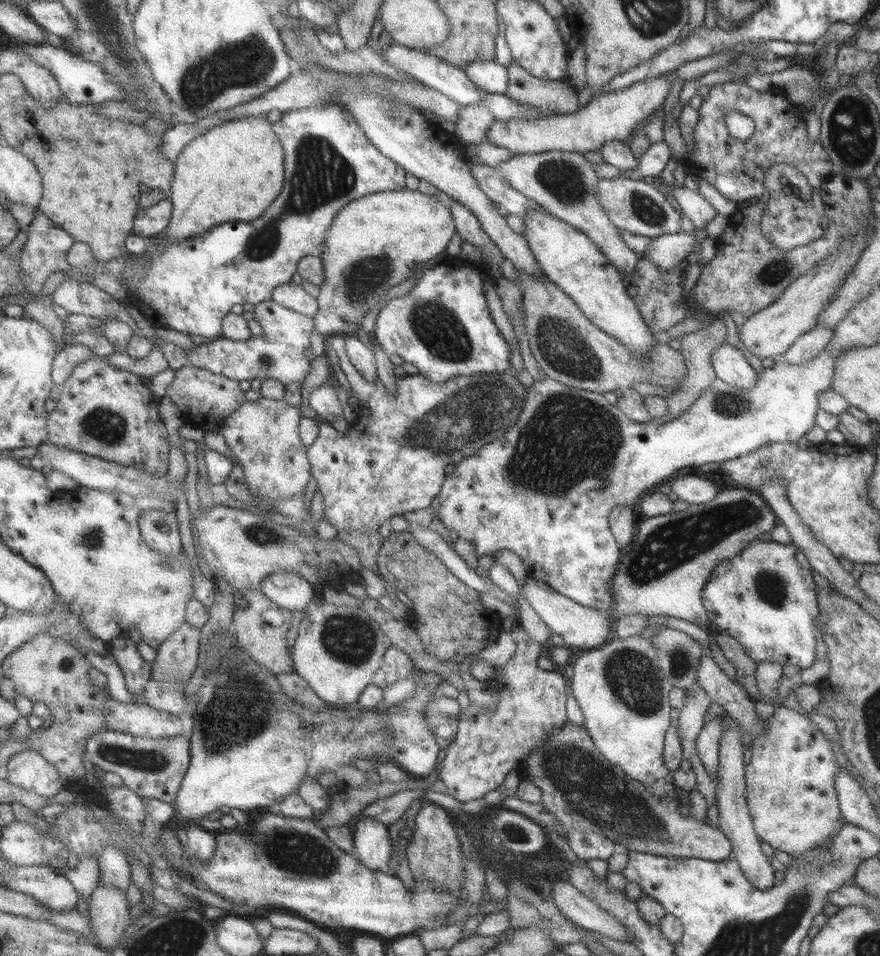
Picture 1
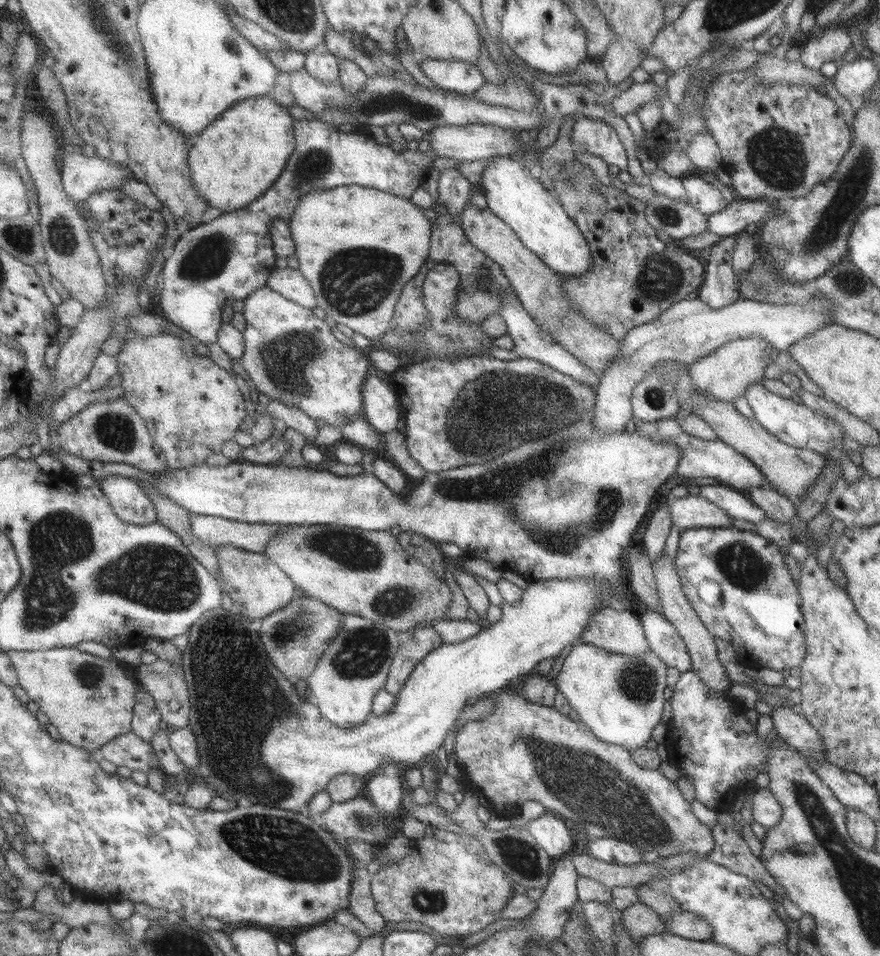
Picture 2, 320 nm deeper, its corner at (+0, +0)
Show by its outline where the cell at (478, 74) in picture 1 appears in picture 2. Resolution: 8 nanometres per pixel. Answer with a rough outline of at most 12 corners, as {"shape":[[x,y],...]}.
{"shape":[[419,58],[439,89],[469,94],[484,82],[476,65]]}

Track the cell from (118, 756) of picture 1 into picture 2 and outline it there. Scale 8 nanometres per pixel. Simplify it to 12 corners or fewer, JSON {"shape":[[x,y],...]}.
{"shape":[[132,731],[105,742],[98,758],[146,775],[159,766]]}

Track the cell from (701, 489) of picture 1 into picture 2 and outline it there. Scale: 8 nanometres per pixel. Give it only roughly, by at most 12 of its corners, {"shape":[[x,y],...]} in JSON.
{"shape":[[699,486],[699,495],[734,519],[768,518],[744,492]]}

